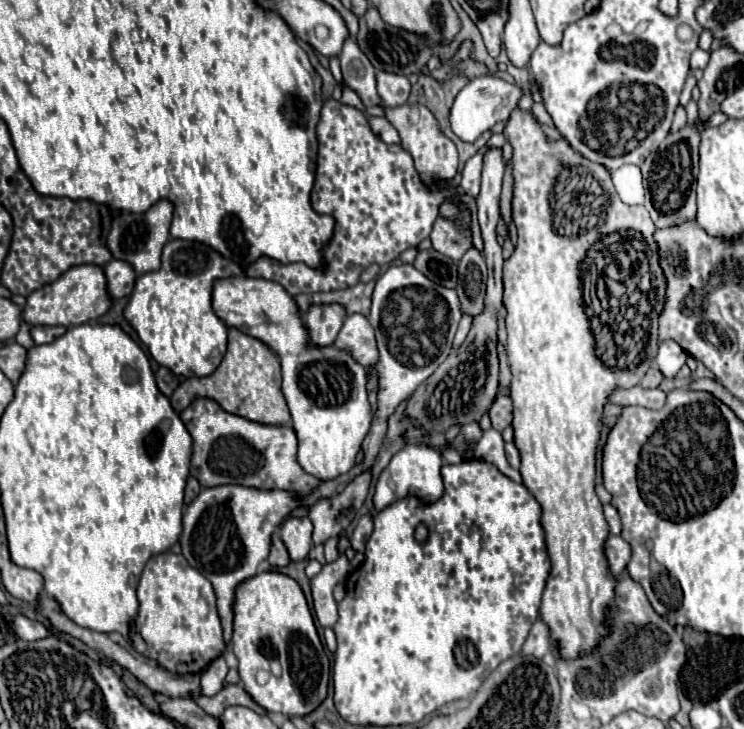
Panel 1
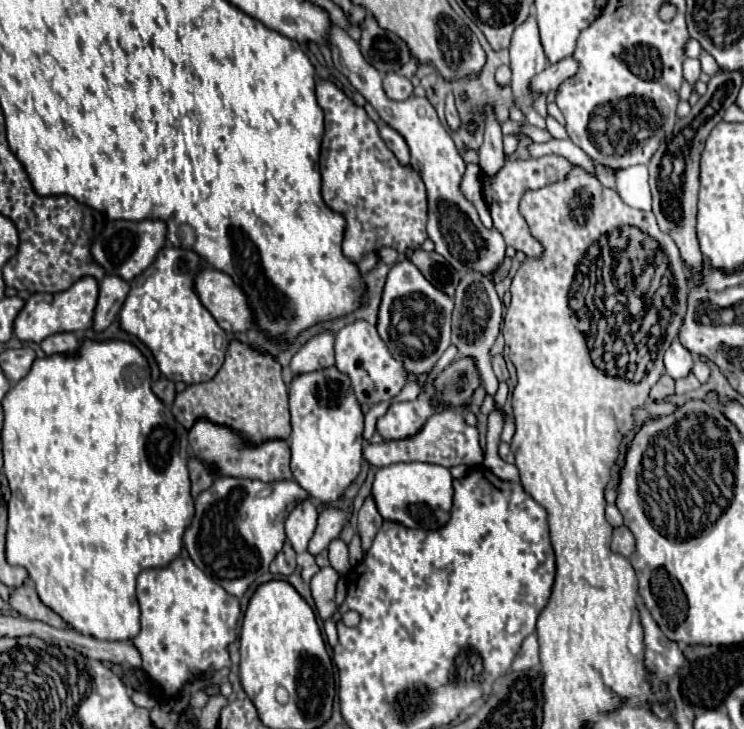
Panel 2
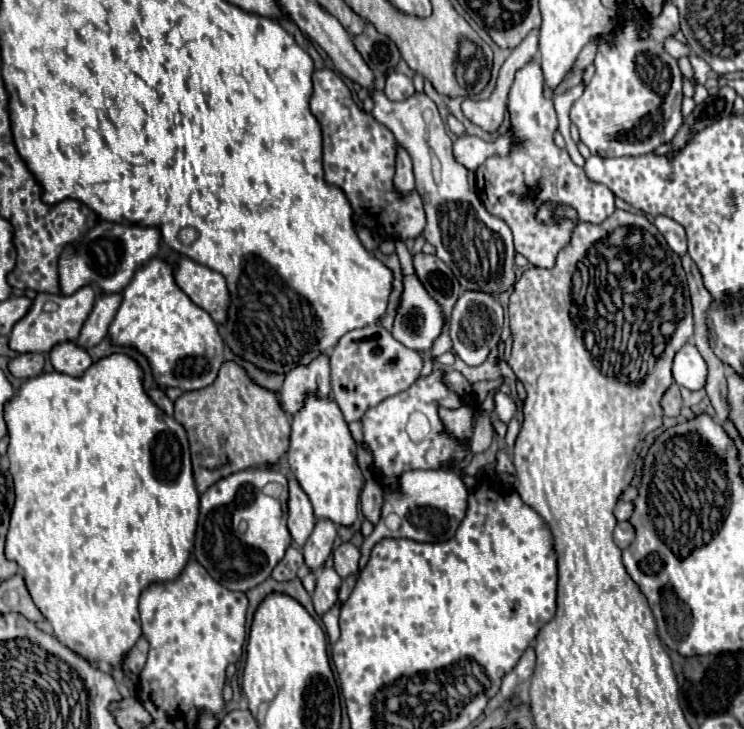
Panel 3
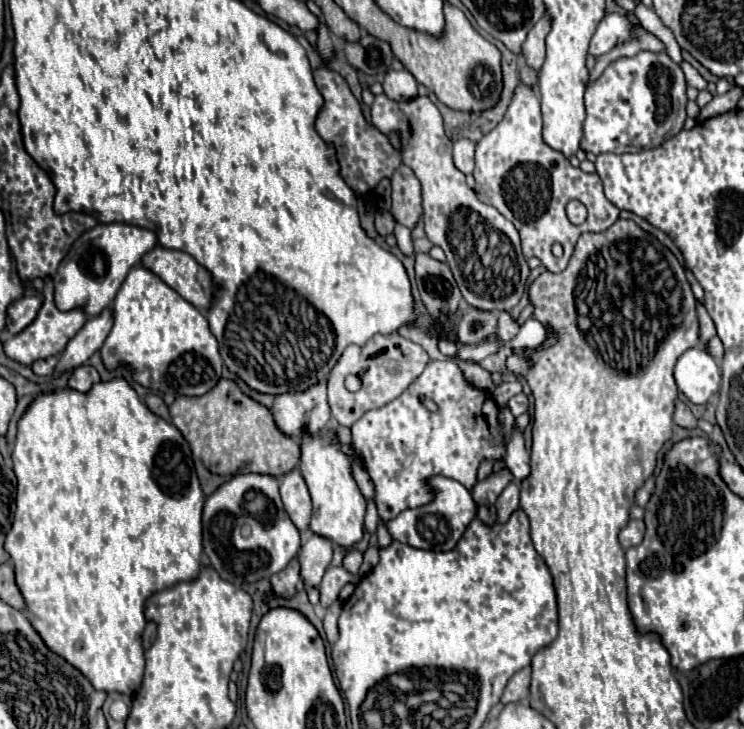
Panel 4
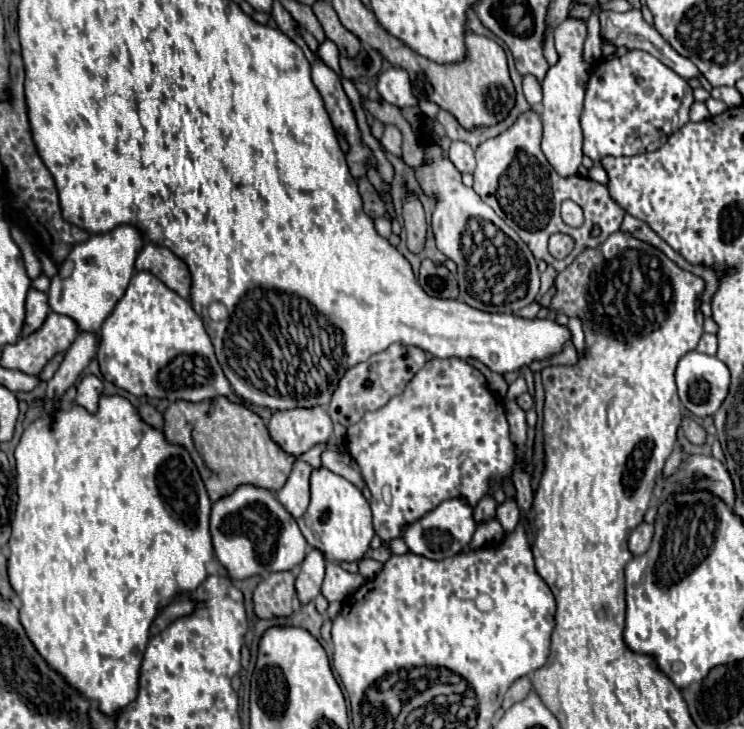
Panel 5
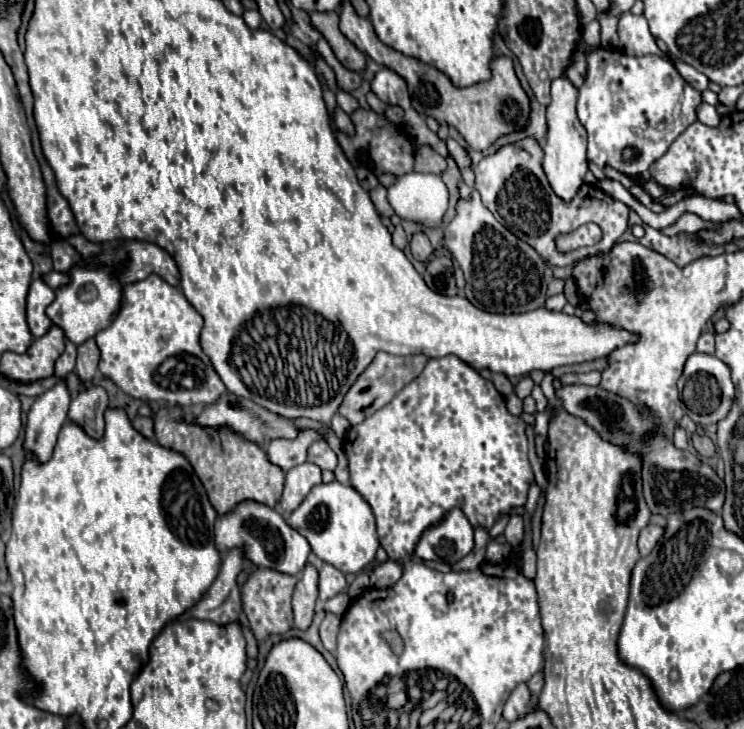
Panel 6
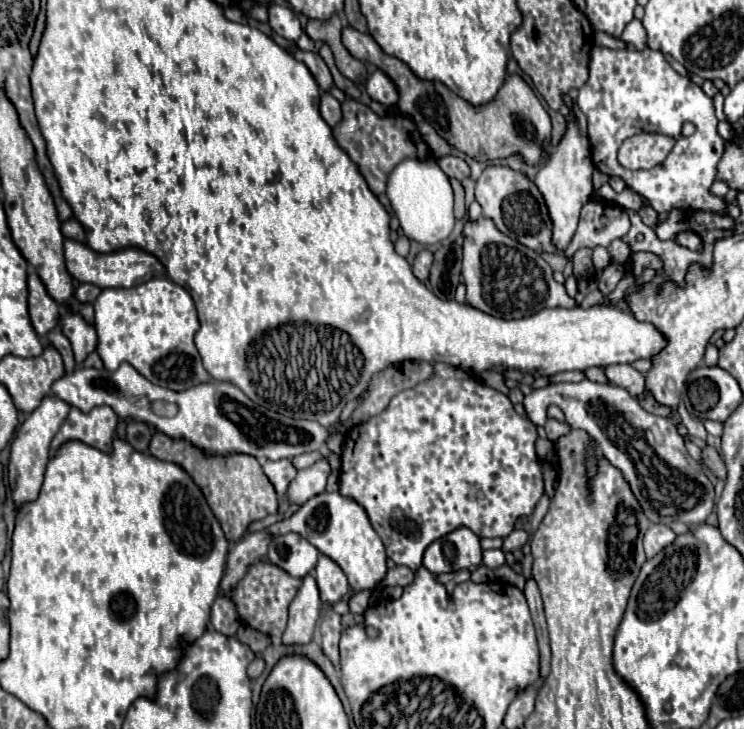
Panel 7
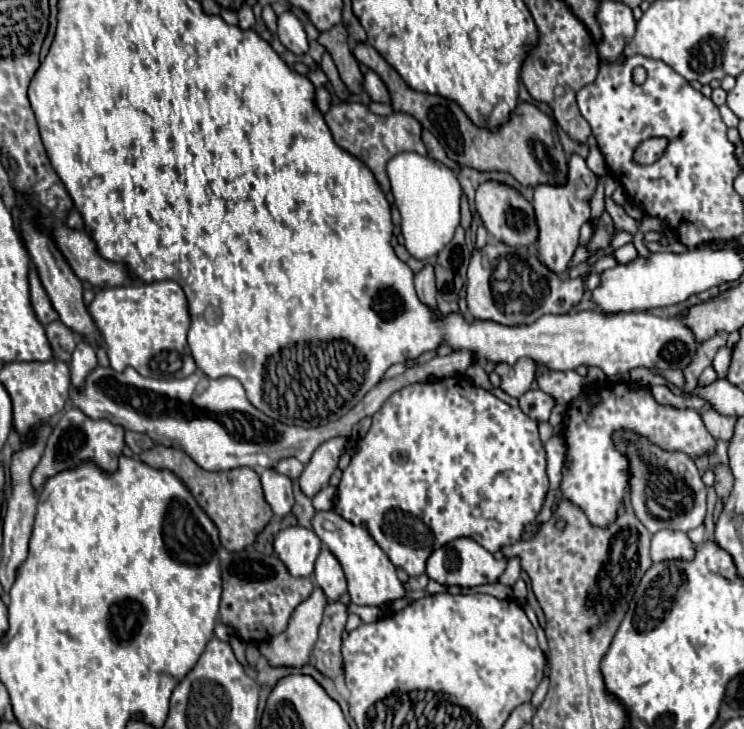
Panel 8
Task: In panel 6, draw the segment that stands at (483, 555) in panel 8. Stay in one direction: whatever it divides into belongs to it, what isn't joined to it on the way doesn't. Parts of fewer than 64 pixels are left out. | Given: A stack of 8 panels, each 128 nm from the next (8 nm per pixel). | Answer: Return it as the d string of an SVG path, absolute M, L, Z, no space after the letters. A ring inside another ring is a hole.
M456 508L438 526L428 528L418 546L416 556L442 564L456 564L474 548L474 530L468 518Z

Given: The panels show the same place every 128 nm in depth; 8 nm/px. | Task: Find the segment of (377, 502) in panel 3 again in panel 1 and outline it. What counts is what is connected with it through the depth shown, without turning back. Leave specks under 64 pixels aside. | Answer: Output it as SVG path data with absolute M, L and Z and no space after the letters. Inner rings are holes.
M364 514L364 516L358 520L358 524L356 524L356 528L354 528L354 534L352 534L352 538L350 538L352 548L354 548L356 552L362 552L364 546L366 546L366 542L368 542L368 536L370 536L370 534L372 534L372 516L370 516L370 514Z

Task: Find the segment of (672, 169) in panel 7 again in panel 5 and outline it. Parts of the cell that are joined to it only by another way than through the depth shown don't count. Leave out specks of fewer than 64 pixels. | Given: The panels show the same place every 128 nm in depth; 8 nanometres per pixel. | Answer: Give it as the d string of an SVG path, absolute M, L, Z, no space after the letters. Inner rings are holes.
M628 50L622 58L602 58L594 64L586 84L580 118L584 154L594 162L600 162L604 156L636 156L640 152L652 152L668 140L668 134L672 134L672 120L678 110L690 110L692 102L690 84L658 58L642 50Z

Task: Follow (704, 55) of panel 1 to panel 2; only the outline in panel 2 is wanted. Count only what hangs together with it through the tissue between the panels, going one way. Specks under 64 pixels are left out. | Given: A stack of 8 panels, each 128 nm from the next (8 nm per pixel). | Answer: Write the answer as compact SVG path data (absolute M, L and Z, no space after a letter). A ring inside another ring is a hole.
M698 60L684 62L684 80L688 84L696 84L700 80L700 62Z

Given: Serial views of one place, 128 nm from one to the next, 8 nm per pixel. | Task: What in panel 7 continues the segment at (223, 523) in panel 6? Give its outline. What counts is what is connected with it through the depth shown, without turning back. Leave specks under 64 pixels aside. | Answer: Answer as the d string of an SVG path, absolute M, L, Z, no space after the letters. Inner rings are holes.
M288 532L284 536L272 538L268 546L268 558L272 564L280 566L294 578L308 576L318 560L318 548L308 544L300 534Z

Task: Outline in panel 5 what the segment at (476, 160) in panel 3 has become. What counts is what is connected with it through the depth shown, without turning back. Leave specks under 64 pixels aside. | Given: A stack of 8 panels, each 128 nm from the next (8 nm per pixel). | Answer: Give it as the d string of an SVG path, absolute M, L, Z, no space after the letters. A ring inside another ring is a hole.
M452 142L450 144L450 162L456 166L458 172L474 172L476 160L474 160L474 150L466 142Z

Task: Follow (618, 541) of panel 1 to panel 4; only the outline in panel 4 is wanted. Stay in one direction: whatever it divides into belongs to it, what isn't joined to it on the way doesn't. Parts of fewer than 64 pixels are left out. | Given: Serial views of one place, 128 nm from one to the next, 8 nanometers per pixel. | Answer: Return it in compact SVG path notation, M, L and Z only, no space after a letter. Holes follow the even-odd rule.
M630 520L628 526L620 532L620 546L624 550L640 544L640 540L644 538L644 522L642 520Z

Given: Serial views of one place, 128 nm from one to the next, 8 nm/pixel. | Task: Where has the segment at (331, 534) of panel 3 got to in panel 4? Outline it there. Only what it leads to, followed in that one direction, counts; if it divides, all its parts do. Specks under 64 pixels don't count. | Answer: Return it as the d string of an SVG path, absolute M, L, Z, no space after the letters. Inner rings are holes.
M312 534L308 538L308 542L300 548L298 560L300 560L300 576L302 576L304 584L310 588L316 588L332 560L330 540Z

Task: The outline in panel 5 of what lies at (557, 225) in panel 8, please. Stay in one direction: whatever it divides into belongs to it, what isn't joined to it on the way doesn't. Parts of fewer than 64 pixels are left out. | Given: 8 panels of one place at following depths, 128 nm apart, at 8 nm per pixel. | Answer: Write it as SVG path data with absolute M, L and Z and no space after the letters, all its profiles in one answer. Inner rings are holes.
M568 18L554 30L556 50L560 60L552 66L542 82L544 100L542 100L542 124L544 124L544 138L542 138L542 152L556 170L558 176L576 176L582 164L582 130L580 130L580 112L586 82L590 76L590 64L582 62L582 44L586 38L586 22Z

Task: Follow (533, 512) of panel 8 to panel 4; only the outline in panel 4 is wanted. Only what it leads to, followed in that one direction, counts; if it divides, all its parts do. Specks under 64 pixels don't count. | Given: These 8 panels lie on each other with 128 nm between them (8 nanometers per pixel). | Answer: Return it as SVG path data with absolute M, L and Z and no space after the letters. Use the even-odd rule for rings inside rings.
M432 360L424 368L424 372L398 398L394 398L392 402L388 402L382 408L368 410L352 426L352 448L364 460L364 466L374 482L374 488L376 488L374 500L376 500L378 516L380 516L382 524L396 518L400 512L404 512L408 508L418 508L418 506L430 504L436 496L434 488L430 486L432 476L438 476L438 474L448 476L448 478L464 484L468 490L472 490L478 482L476 474L478 474L480 464L484 460L498 462L504 458L504 452L506 452L504 430L498 420L498 406L496 406L494 398L488 392L470 384L468 378L464 376L464 372L458 368L458 364L452 360L444 360L444 362ZM420 396L434 400L438 410L436 412L426 410L420 402Z

